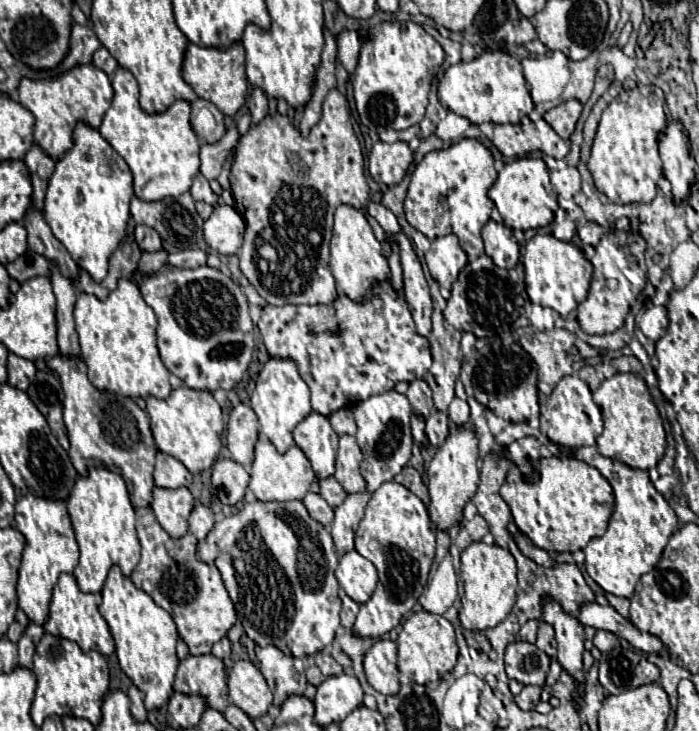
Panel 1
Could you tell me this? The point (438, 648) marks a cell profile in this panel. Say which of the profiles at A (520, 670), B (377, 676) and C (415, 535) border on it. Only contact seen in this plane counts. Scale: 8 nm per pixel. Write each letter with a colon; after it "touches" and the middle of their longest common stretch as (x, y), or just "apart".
A: apart
B: touches (396, 650)
C: touches (405, 617)

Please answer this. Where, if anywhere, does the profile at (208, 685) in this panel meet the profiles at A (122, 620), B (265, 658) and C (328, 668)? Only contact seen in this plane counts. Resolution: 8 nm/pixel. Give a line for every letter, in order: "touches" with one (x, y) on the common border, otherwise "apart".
A: touches (174, 675)
B: apart
C: apart

